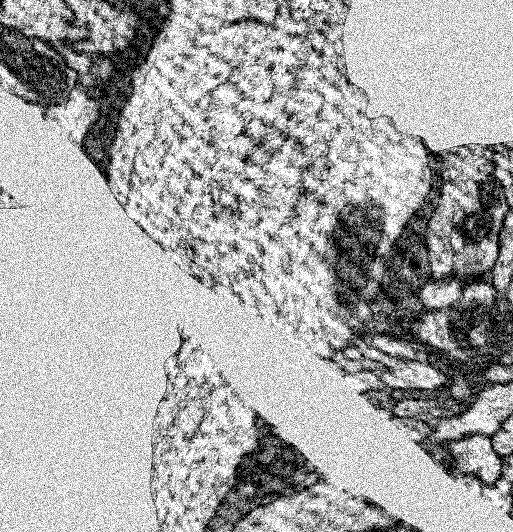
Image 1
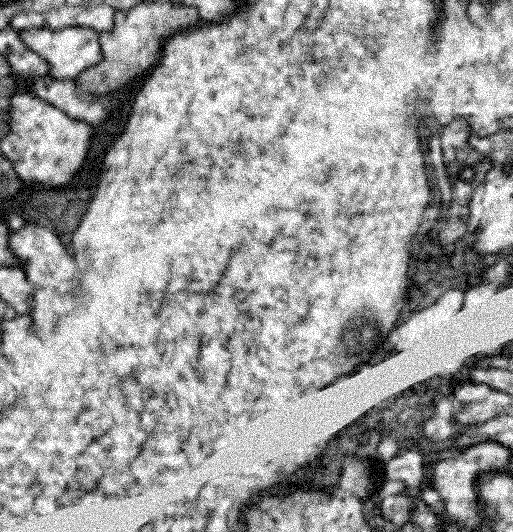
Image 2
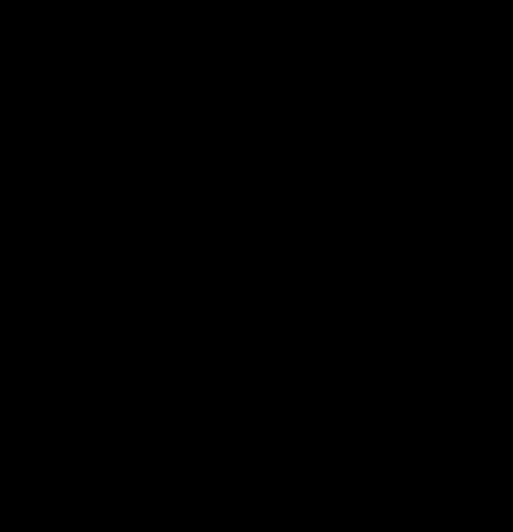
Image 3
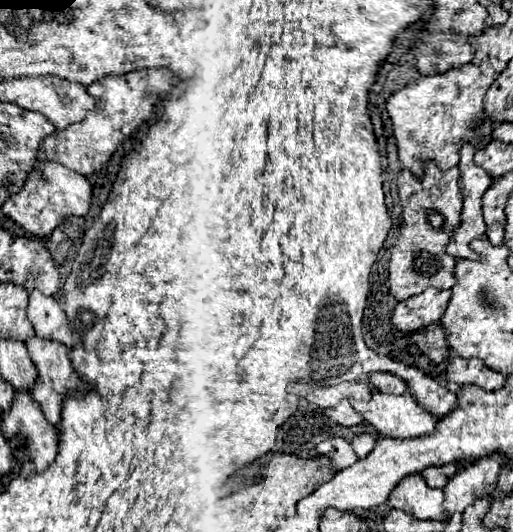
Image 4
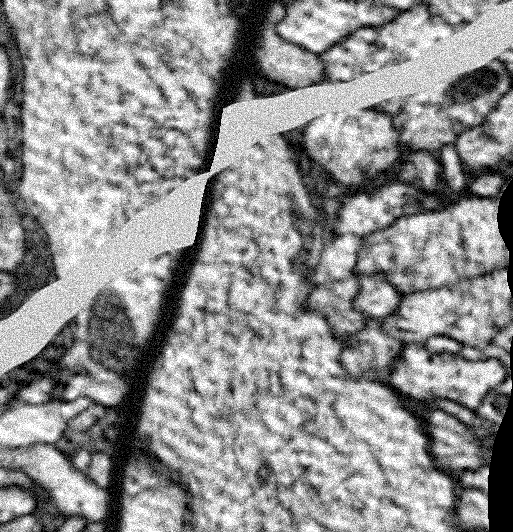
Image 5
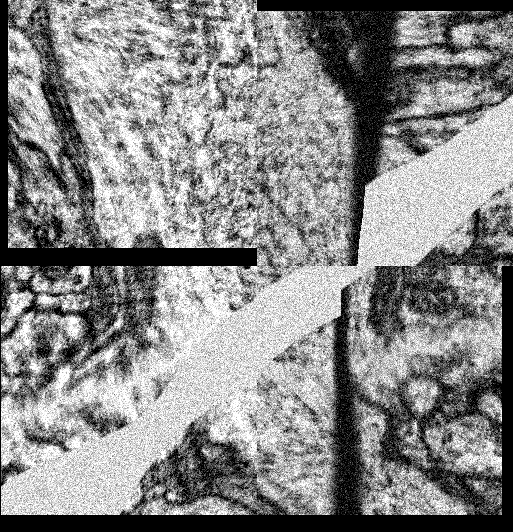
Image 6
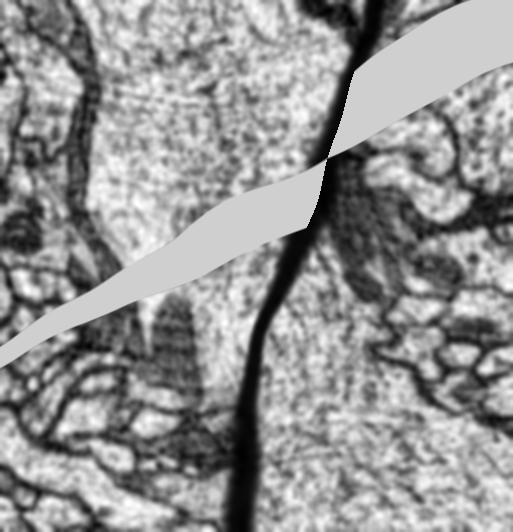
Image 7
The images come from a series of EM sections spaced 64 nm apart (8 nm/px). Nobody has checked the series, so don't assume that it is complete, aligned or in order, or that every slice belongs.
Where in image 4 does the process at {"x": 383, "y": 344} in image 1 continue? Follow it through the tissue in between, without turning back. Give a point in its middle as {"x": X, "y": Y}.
{"x": 388, "y": 384}

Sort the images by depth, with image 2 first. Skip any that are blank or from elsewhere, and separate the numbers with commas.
2, 5, 4, 7, 6, 1

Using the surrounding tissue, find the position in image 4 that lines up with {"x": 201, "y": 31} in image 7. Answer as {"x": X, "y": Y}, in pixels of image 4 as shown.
{"x": 273, "y": 32}

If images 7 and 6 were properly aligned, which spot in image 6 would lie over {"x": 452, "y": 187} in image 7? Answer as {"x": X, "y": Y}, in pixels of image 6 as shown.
{"x": 470, "y": 256}

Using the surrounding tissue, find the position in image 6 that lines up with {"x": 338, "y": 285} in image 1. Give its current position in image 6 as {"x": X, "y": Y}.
{"x": 149, "y": 277}

